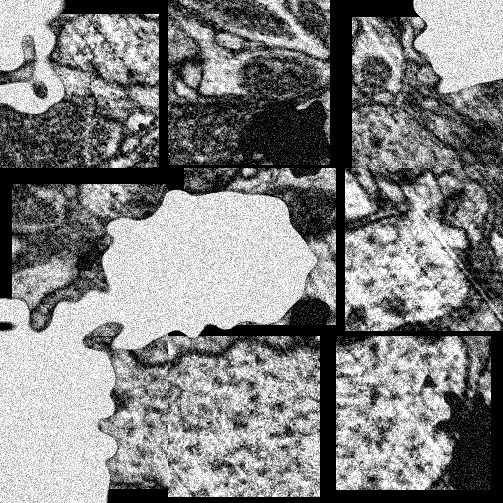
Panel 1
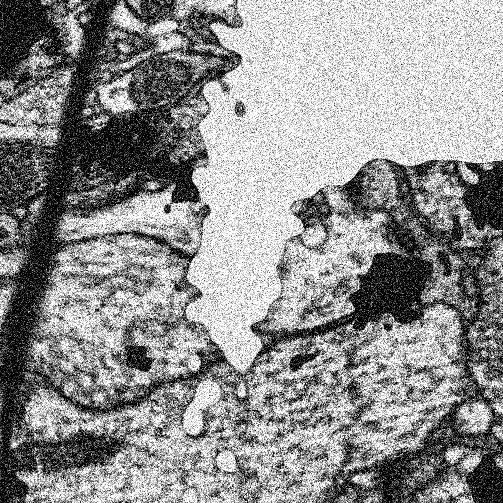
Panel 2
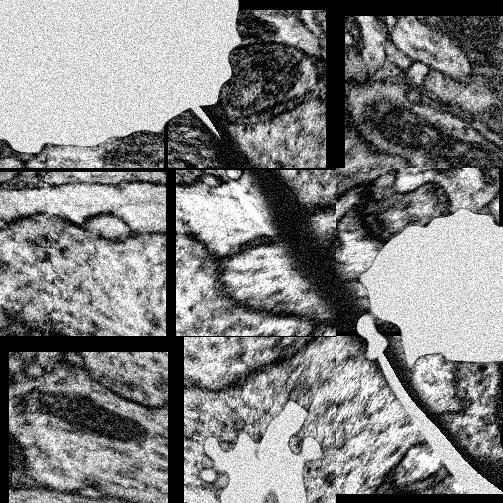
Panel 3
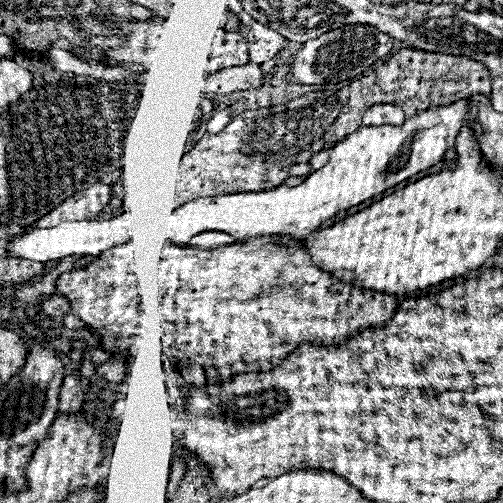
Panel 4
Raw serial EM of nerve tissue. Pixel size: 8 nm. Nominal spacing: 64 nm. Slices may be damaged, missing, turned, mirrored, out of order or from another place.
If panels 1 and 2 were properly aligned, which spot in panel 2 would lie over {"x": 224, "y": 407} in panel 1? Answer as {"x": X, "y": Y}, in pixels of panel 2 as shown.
{"x": 209, "y": 414}

